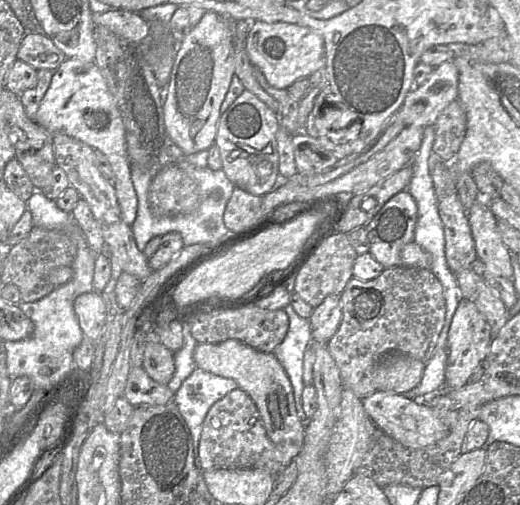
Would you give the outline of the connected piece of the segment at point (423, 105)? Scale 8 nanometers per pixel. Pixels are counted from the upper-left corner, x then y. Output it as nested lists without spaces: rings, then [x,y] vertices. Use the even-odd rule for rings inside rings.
[[[448,60],[435,67],[425,82],[416,89],[410,90],[405,96],[400,109],[394,113],[394,121],[401,121],[405,127],[417,125],[419,127],[433,126],[442,110],[458,96],[458,69],[453,60]]]

